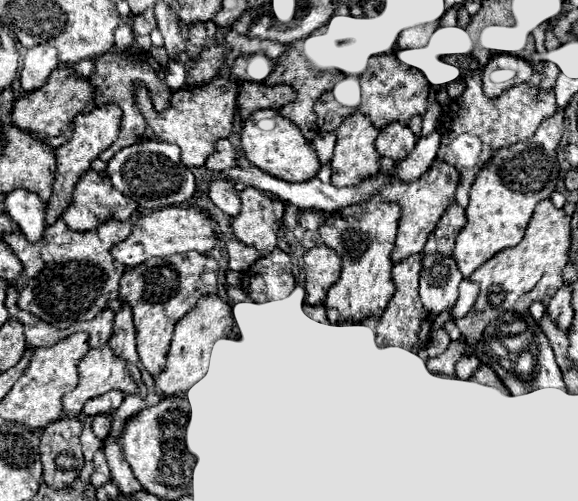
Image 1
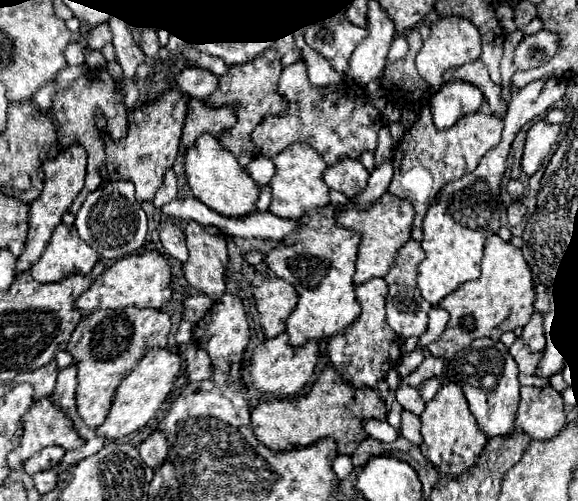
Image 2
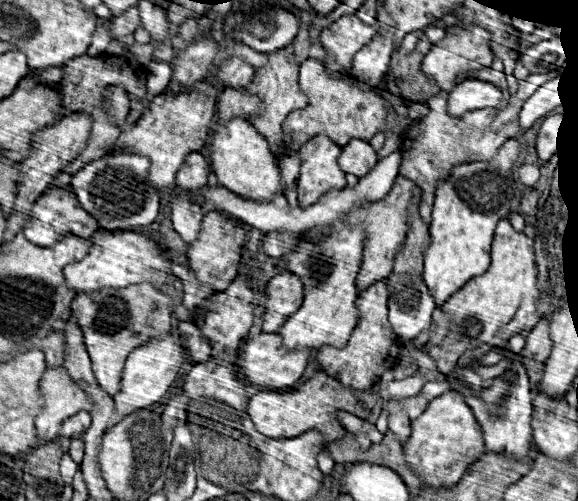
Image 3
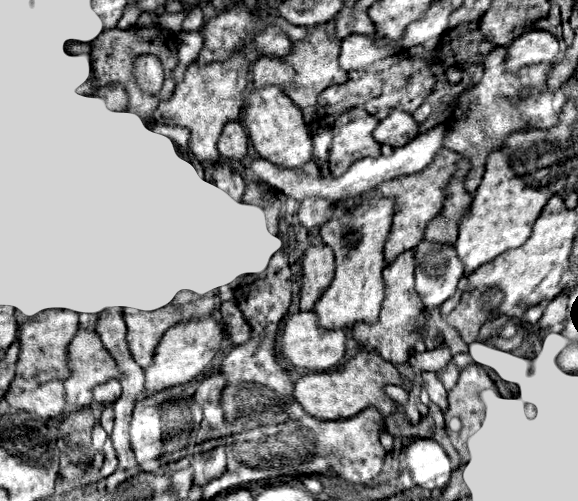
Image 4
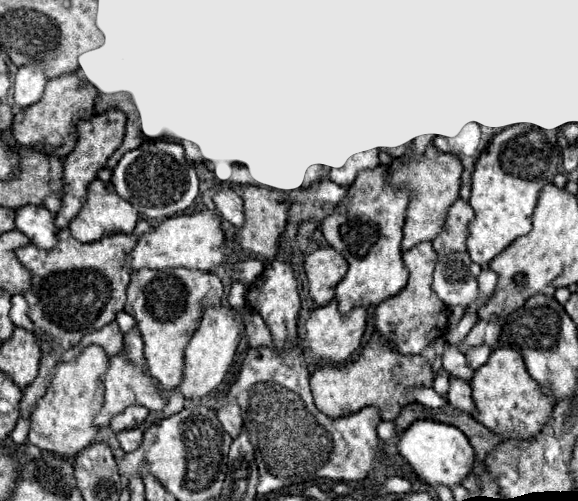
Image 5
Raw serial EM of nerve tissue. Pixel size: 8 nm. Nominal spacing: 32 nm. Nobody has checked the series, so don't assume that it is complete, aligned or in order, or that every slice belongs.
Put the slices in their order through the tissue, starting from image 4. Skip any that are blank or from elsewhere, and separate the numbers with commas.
4, 3, 1, 2, 5

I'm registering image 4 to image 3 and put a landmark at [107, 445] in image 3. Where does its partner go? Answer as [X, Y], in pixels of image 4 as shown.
[136, 418]

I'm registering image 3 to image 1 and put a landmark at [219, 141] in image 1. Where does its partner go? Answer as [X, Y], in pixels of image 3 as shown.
[192, 154]

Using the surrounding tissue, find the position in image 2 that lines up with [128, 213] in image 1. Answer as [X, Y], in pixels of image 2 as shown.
[91, 264]

